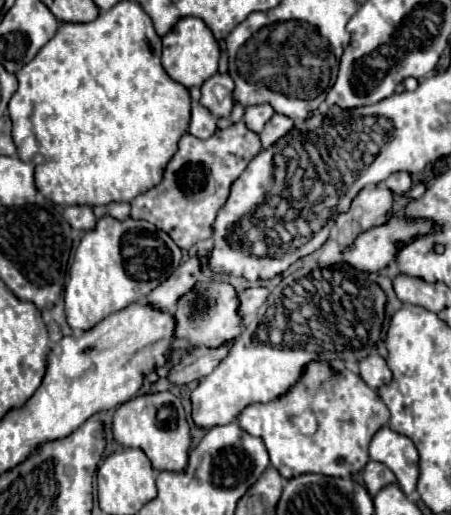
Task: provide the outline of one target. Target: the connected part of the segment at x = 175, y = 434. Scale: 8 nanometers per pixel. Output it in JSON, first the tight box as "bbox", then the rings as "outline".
{"bbox":[112,392,192,472],"outline":[[[172,392],[144,394],[124,402],[112,418],[114,440],[128,448],[142,448],[152,462],[152,468],[162,472],[184,472],[188,466],[188,452],[192,446],[190,426],[186,422],[180,398]]]}

